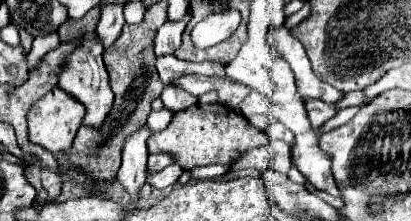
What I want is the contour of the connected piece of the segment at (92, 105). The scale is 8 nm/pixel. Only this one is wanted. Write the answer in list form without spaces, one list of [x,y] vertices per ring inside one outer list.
[[[96,36],[82,40],[78,50],[74,50],[74,54],[70,54],[66,58],[66,64],[60,72],[60,82],[58,82],[58,86],[62,90],[72,94],[76,100],[80,100],[86,106],[88,112],[86,112],[84,124],[94,130],[100,130],[104,126],[104,122],[110,114],[110,106],[114,104],[114,92],[110,90],[110,76],[106,74],[106,66],[102,62],[102,52],[104,52],[104,48]]]

